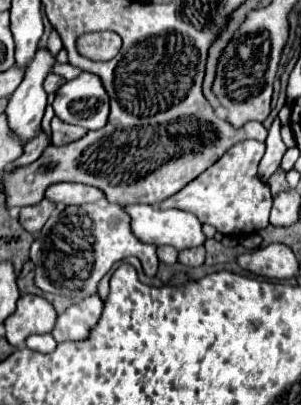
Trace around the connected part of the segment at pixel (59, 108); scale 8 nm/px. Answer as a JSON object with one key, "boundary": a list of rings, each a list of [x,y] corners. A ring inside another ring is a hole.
{"boundary":[[[82,72],[74,80],[68,80],[52,102],[54,114],[66,122],[86,130],[100,130],[108,120],[108,94],[98,76]]]}

